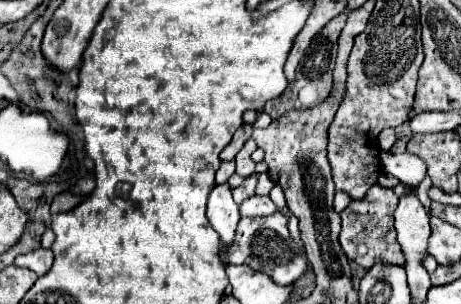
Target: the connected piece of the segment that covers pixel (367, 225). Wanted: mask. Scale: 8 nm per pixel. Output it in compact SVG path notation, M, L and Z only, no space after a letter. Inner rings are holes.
M380 184L372 186L372 192L376 192L376 204L370 200L356 200L350 206L346 206L340 212L342 218L342 232L340 242L346 252L346 256L354 262L358 262L364 268L372 268L376 262L384 264L404 264L402 248L396 242L396 230L394 230L394 210L398 204L398 196ZM392 210L392 214L390 214Z

